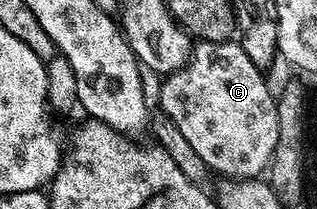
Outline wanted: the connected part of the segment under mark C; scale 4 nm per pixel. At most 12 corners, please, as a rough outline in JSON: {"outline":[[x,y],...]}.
{"outline":[[197,41],[159,109],[228,180],[269,169],[274,90],[239,41]]}

